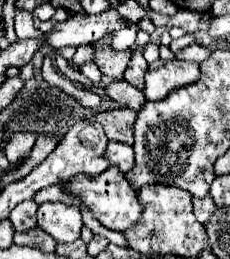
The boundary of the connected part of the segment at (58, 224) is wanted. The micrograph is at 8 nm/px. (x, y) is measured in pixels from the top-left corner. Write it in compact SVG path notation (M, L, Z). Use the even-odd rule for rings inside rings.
M43 203L37 209L37 225L57 239L57 243L73 243L83 229L81 211L65 203Z

